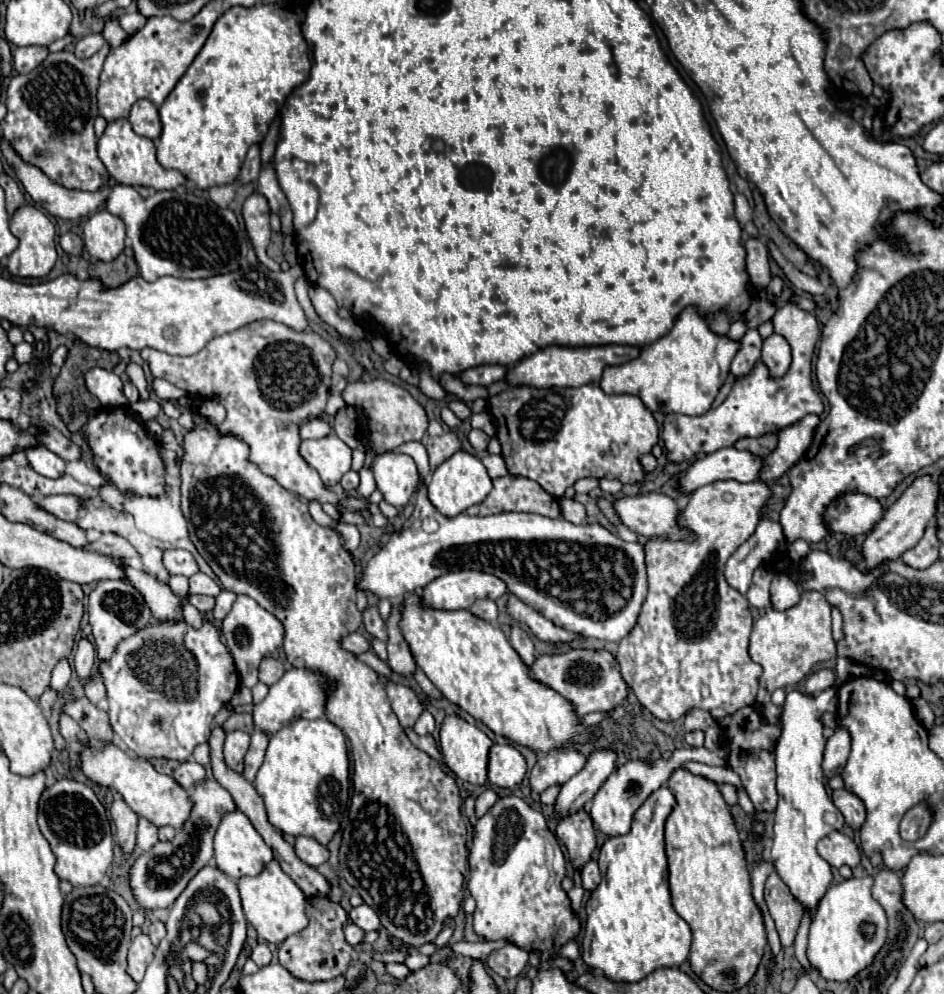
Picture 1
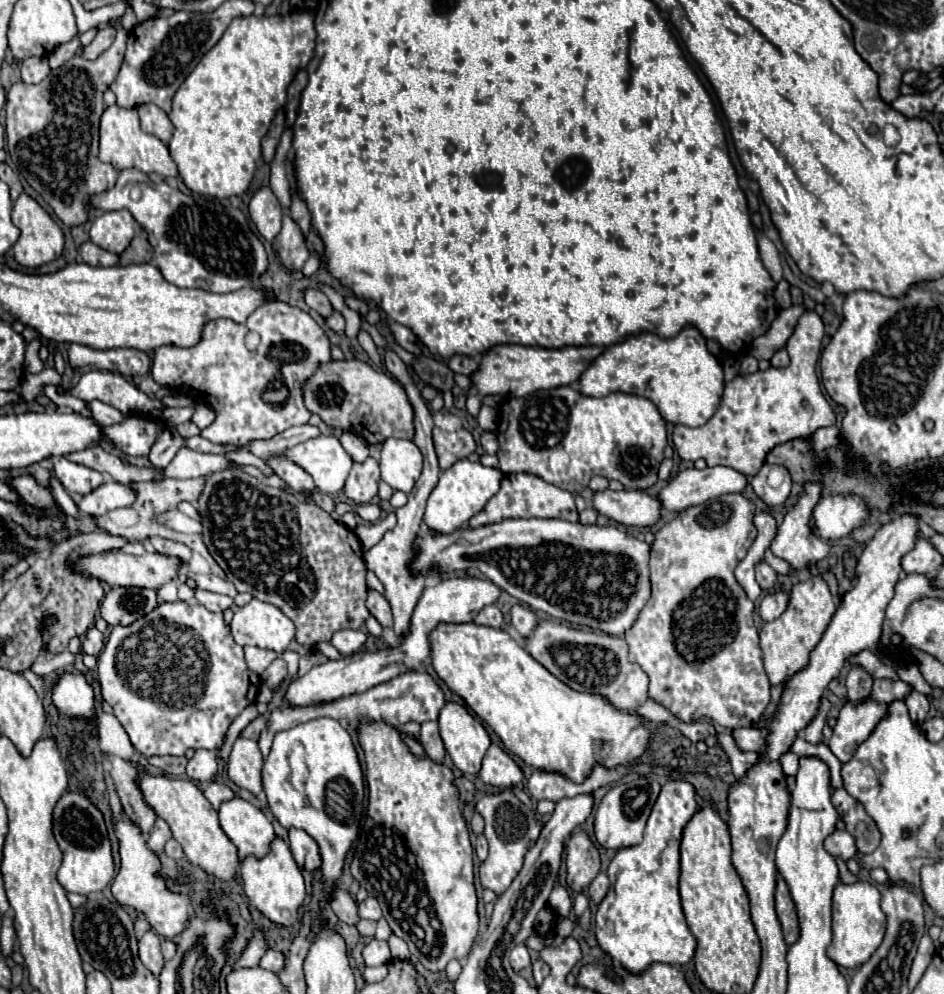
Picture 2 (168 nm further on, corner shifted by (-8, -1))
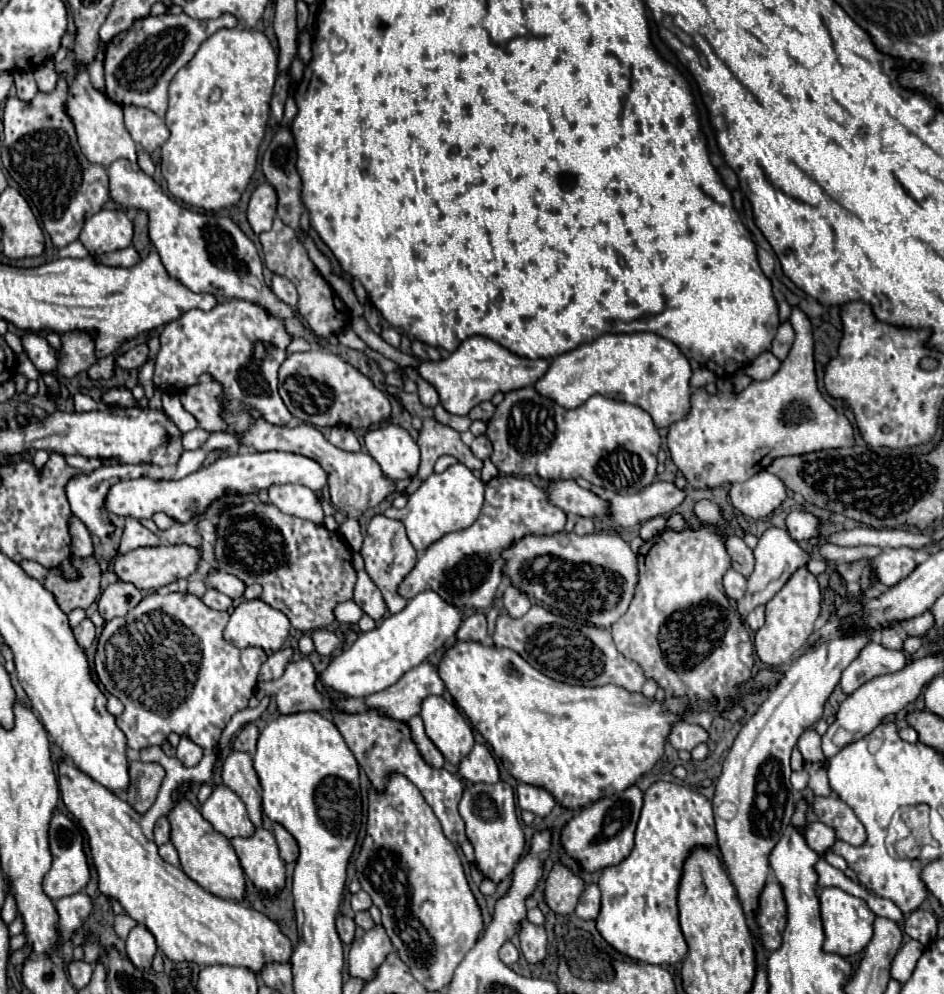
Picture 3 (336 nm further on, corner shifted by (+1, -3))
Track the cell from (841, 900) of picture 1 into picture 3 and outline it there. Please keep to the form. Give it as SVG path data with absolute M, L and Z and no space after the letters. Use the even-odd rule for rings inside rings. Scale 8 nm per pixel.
M831 886L819 892L819 904L821 904L821 920L825 930L823 950L837 952L841 956L853 956L861 952L873 936L873 920L875 920L875 914L869 910L867 902L843 892L841 888Z

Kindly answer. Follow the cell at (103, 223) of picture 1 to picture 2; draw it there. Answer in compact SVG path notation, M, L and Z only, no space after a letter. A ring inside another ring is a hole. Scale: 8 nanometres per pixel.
M128 210L104 212L92 222L90 228L90 240L112 254L122 254L132 242L134 234L136 234L136 220Z

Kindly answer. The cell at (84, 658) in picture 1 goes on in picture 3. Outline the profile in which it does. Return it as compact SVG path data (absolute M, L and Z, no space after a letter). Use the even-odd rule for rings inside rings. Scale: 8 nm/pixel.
M85 618L83 622L79 622L73 632L75 632L77 642L79 642L83 648L89 648L91 642L95 640L95 626L93 626L93 622L91 622L89 618Z

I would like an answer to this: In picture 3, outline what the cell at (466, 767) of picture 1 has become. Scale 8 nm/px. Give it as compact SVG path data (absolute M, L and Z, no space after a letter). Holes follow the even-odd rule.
M427 696L421 704L419 716L425 722L425 732L431 742L451 764L459 764L459 758L463 758L463 754L475 744L471 726L443 696Z

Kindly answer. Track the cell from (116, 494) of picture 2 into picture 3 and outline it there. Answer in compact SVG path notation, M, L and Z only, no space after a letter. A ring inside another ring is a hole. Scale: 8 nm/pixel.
M243 450L239 454L227 454L217 458L213 464L199 468L197 472L187 474L181 480L165 480L165 478L149 478L141 476L135 480L119 482L111 488L105 508L119 516L133 516L137 520L151 518L155 512L167 514L175 522L189 522L201 514L219 498L229 494L257 494L259 490L269 490L277 484L301 484L319 492L327 484L327 474L317 462L311 458L303 458L299 454L287 452L251 452Z

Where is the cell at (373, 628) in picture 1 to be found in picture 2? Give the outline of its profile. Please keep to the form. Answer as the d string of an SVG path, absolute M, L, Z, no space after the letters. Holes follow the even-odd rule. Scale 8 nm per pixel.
M368 590L368 600L366 600L366 608L370 610L370 614L382 624L382 628L390 628L392 626L392 612L390 612L390 604L384 596L380 596L376 590Z

